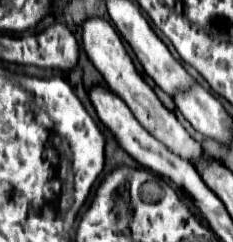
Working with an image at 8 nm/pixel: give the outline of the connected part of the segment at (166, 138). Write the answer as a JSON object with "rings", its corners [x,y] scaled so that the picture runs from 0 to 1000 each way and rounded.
{"rings":[[[391,74],[356,99],[356,198],[373,215],[373,231],[391,240],[391,256],[408,264],[408,281],[442,306],[451,339],[468,347],[468,364],[528,405],[528,421],[554,438],[554,455],[579,471],[579,488],[665,562],[682,570],[682,587],[700,587],[742,636],[768,636],[768,653],[803,661],[803,669],[845,669],[863,653],[888,653],[880,620],[863,612],[863,595],[811,562],[811,545],[785,529],[785,512],[760,496],[760,479],[717,455],[700,438],[700,421],[674,405],[674,388],[657,380],[657,364],[614,331],[614,314],[588,298],[562,231],[545,223],[519,149],[502,140],[502,124],[451,91],[442,74]]]}

